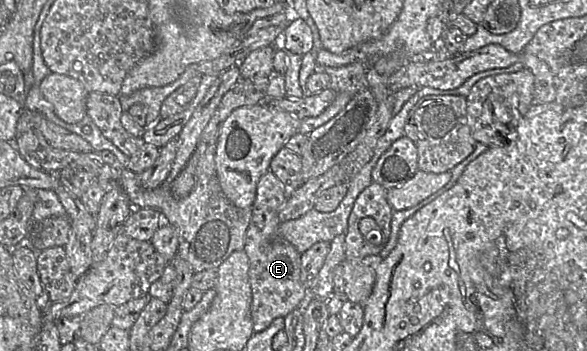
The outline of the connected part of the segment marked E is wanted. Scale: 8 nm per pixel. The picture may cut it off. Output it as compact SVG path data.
M268 171L258 181L255 201L251 205L251 221L245 233L244 250L249 258L251 286L251 319L254 332L267 329L274 319L285 317L309 297L309 289L302 283L301 253L287 240L277 235L278 214L288 196L288 187Z

